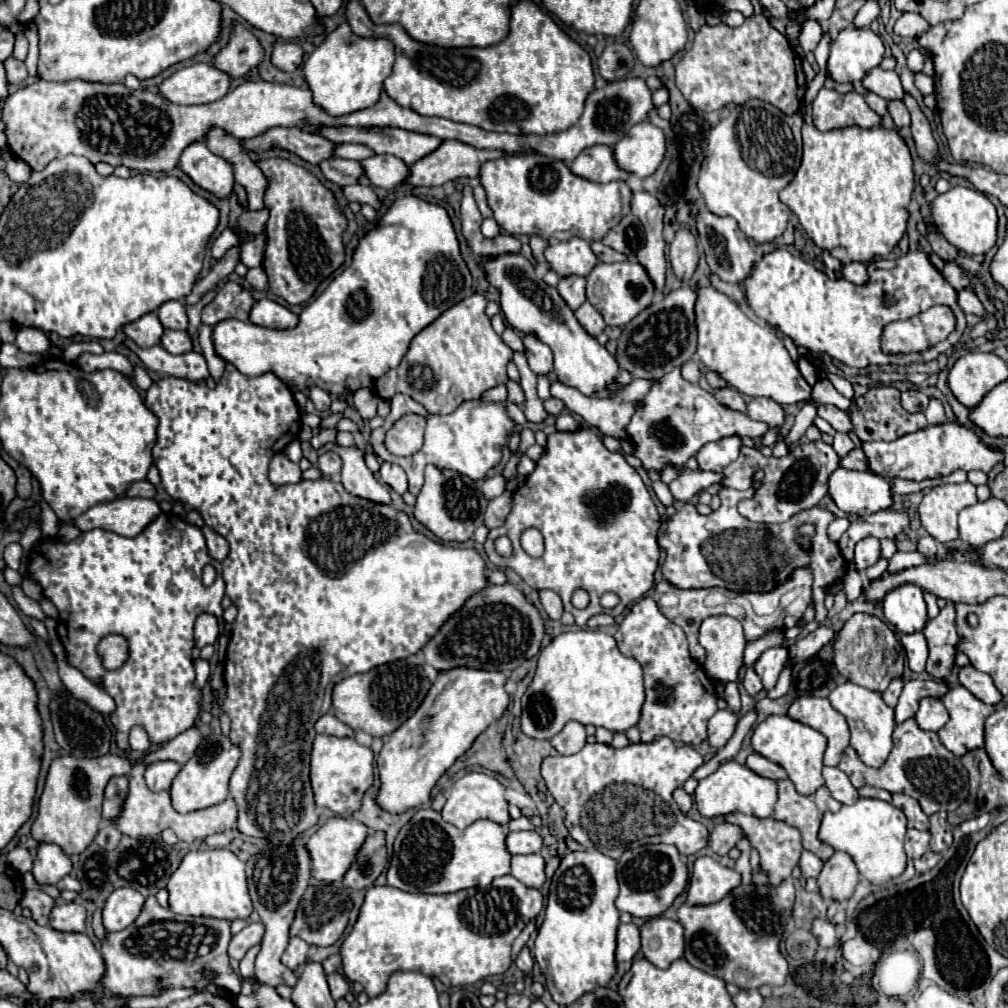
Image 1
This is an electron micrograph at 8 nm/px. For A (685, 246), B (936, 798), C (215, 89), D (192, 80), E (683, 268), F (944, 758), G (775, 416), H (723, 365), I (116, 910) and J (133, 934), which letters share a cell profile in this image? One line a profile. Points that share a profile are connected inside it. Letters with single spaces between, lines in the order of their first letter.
A E
B F
C D
G
H
I
J

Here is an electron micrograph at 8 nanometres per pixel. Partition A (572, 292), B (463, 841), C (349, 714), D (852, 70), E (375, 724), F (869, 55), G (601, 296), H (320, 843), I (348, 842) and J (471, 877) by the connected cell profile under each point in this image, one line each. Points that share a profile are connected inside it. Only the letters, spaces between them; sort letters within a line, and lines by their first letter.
A
B J
C E
D F
G
H I

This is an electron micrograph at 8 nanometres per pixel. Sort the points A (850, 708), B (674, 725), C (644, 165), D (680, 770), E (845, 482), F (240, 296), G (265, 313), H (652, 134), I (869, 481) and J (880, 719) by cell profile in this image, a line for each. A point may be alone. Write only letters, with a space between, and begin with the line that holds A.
A J
B
C H
D
E I
F
G

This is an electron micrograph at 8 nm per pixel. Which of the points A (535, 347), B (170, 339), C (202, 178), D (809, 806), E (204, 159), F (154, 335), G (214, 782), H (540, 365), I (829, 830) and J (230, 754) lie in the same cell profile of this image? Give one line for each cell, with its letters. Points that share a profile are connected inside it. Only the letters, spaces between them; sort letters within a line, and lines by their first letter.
A H
B
C E
D
F
G J
I

